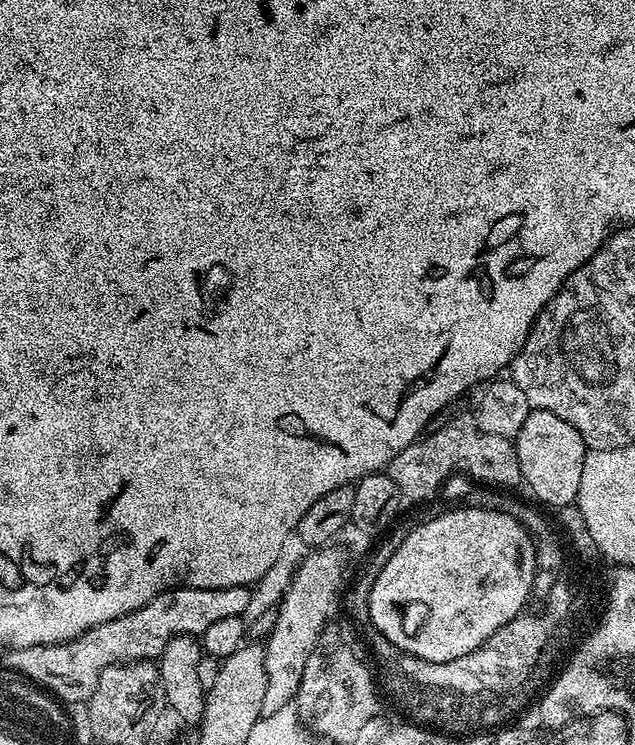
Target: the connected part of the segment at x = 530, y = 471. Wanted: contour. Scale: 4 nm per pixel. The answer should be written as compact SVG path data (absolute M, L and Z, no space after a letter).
M532 410L529 411L526 422L522 422L514 443L520 474L523 483L528 483L529 490L552 508L575 505L586 453L580 432L574 430L570 422L562 422L558 414Z

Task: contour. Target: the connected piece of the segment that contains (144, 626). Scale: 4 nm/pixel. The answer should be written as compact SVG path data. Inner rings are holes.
M169 588L138 610L110 618L110 622L102 622L65 644L39 644L5 651L3 663L57 701L83 705L94 694L102 670L115 664L137 664L139 660L159 661L162 650L175 636L200 638L214 622L244 616L252 600L250 593L248 588Z

